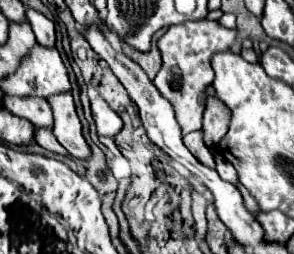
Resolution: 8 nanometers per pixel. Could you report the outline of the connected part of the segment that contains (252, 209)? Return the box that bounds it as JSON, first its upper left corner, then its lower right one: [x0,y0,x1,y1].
[236,183,259,217]

